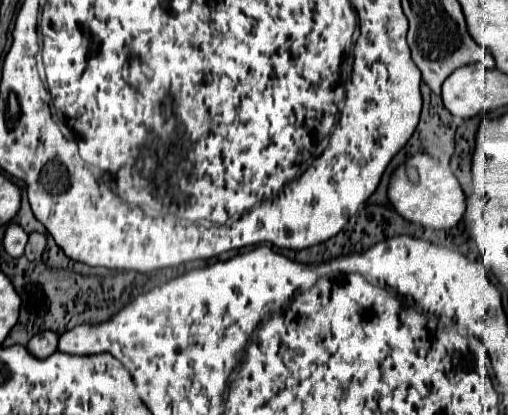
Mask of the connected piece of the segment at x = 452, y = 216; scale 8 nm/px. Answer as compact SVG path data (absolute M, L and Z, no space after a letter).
M415 153L391 175L387 189L389 203L407 221L431 229L451 229L465 213L465 195L451 169L429 153Z

